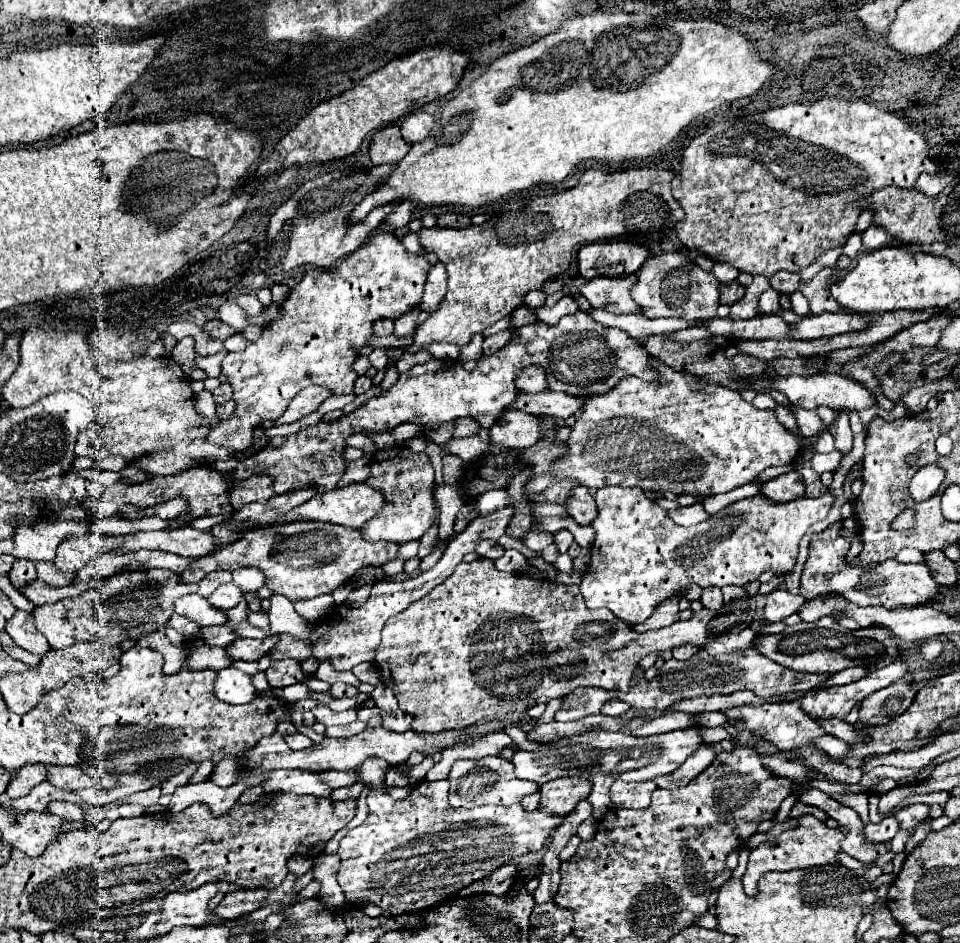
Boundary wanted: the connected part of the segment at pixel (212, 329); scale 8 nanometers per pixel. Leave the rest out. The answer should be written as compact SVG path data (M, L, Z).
M220 319L206 321L204 331L206 331L206 333L210 333L210 337L212 337L212 339L220 339L220 341L224 341L224 339L228 339L230 335L234 335L234 333L236 333L234 329L230 329L230 327L228 327L224 321L220 321Z

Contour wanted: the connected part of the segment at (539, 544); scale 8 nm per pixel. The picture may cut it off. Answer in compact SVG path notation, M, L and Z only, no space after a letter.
M530 531L526 537L524 537L524 543L528 549L532 551L544 551L550 543L552 543L552 533L544 533L544 531Z

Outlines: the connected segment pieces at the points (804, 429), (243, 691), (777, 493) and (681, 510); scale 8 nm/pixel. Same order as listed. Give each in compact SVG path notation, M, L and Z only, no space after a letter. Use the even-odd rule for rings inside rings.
M790 407L790 411L796 417L796 425L798 425L798 431L802 433L802 437L812 437L812 435L816 435L818 431L824 429L816 411L798 409L798 407Z
M224 669L218 673L218 681L216 681L216 695L226 701L226 703L248 703L254 699L254 685L250 675L238 671L238 669Z
M792 471L792 473L766 481L760 487L760 493L766 493L766 497L770 497L770 501L792 501L792 499L798 499L804 495L804 481L802 481L800 473Z
M694 503L690 507L678 507L676 511L668 511L668 515L682 527L698 525L698 523L702 523L702 521L706 521L710 517L700 503Z

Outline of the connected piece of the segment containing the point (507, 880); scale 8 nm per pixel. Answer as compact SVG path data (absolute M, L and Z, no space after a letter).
M510 861L506 865L500 865L496 871L492 871L488 877L482 881L474 881L472 885L464 887L458 895L474 895L474 893L494 893L494 895L504 895L512 885L514 885L514 873L518 877L518 865L516 861Z

